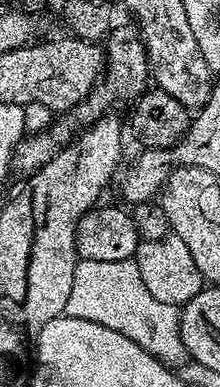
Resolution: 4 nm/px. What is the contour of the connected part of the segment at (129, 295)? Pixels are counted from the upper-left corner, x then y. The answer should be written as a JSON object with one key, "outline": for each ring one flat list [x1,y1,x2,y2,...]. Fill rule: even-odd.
{"outline":[[80,259,74,269,74,285,70,288,70,297,66,300,64,314,78,317,86,321,94,321,98,325,106,325,106,329,114,329,114,333,122,333,122,337,130,337,134,345,142,345,146,353,166,364,177,365,184,362,186,352,182,345,180,332,180,308,166,305,166,301,158,301,150,289,142,282,142,273,132,259,126,261,86,261]]}

